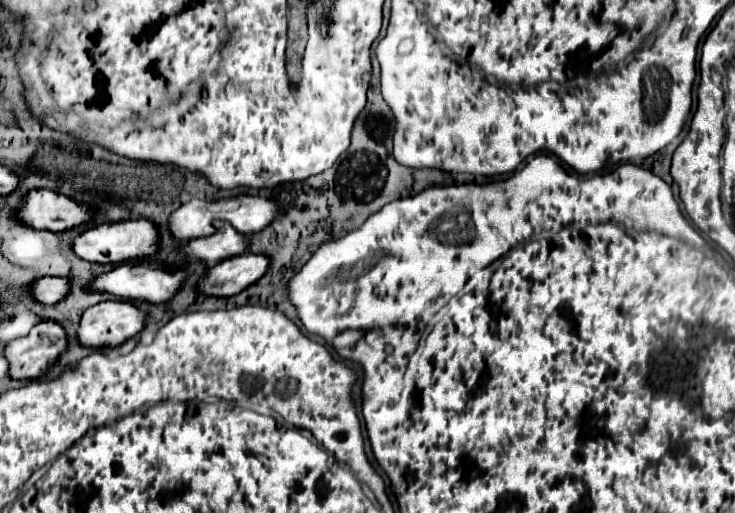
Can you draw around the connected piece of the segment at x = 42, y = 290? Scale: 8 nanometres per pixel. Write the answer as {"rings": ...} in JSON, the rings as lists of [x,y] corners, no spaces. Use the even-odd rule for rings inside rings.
{"rings":[[[42,277],[32,285],[32,293],[40,303],[56,305],[70,293],[68,277]]]}

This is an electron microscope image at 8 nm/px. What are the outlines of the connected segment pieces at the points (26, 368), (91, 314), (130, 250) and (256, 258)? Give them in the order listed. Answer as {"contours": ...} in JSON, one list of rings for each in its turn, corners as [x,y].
{"contours":[[[[56,321],[38,323],[26,337],[6,345],[4,355],[10,361],[12,379],[40,379],[56,359],[68,349],[68,333]]],[[[104,301],[82,315],[78,339],[86,347],[116,347],[138,335],[148,313],[130,301]]],[[[130,219],[120,223],[104,223],[84,231],[74,241],[74,253],[92,263],[124,263],[130,259],[144,259],[156,255],[160,249],[160,231],[150,219]]],[[[242,253],[240,257],[230,257],[218,263],[216,267],[210,267],[204,279],[200,279],[198,289],[204,295],[232,297],[256,283],[268,271],[268,267],[270,257]]]]}

